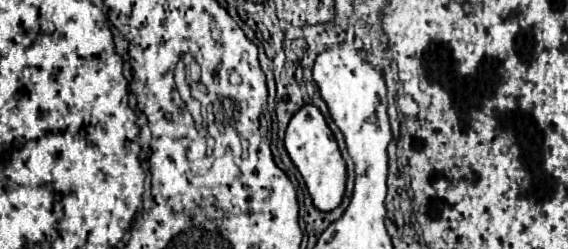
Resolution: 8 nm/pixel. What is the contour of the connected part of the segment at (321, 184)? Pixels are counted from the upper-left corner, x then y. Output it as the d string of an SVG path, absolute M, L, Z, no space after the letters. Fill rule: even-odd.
M306 104L300 108L286 130L286 152L292 158L294 166L304 178L304 184L308 188L308 194L312 198L312 204L320 212L330 212L340 206L344 198L344 186L346 186L346 164L340 154L340 148L332 136L332 130L328 128L324 116L316 106Z

